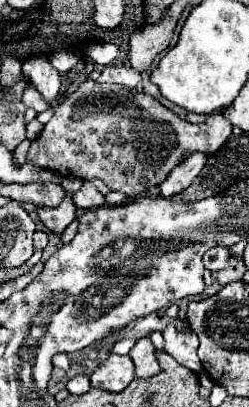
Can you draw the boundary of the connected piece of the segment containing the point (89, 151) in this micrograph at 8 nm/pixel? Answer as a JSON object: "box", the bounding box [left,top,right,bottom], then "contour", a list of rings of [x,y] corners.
{"box":[27,80,231,198],"contour":[[[85,80],[79,84],[79,88],[69,94],[57,108],[53,118],[45,124],[43,132],[31,142],[31,148],[27,152],[27,162],[41,166],[41,168],[51,168],[53,172],[61,176],[71,176],[71,178],[81,178],[81,180],[91,180],[91,178],[101,178],[111,190],[123,192],[129,198],[139,196],[143,190],[159,186],[169,170],[175,168],[185,156],[193,152],[205,152],[213,154],[217,152],[231,136],[231,124],[223,116],[223,112],[213,112],[207,122],[203,124],[189,124],[187,120],[181,120],[177,114],[161,106],[157,100],[151,96],[121,88],[121,86],[111,86],[111,84],[99,84],[95,80]]]}

